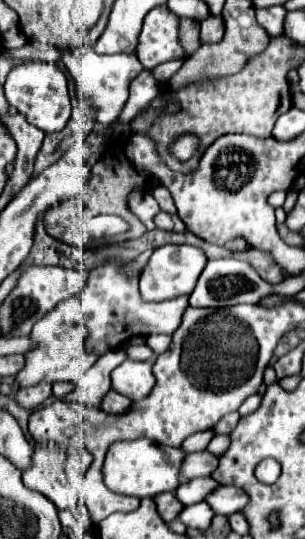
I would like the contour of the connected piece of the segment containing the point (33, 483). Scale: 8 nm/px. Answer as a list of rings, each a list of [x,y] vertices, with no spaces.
[[[32,441],[32,465],[22,471],[22,483],[28,489],[34,489],[48,497],[58,509],[76,509],[76,493],[70,487],[64,461],[68,457],[68,449],[58,443],[38,443]]]

